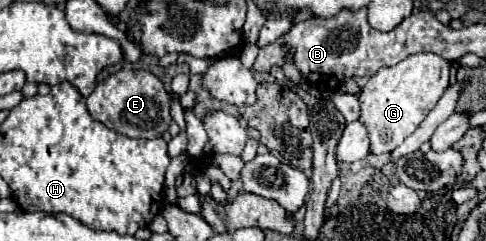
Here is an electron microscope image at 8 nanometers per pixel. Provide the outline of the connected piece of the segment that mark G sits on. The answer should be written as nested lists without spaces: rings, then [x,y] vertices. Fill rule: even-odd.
[[[412,54],[390,68],[380,68],[360,92],[360,122],[370,136],[370,154],[388,154],[410,136],[448,88],[450,62],[438,54]]]

